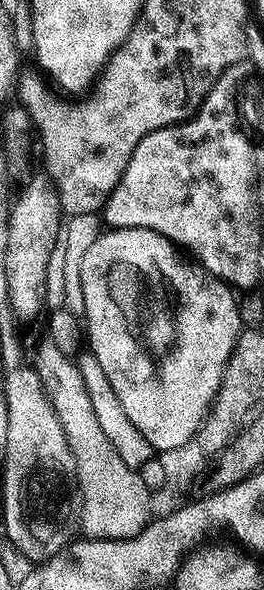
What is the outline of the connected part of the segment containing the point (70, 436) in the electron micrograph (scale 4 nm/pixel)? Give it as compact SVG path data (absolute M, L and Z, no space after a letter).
M46 339L39 347L38 358L33 359L32 366L60 419L60 427L64 427L64 439L68 439L68 447L72 447L72 455L76 459L78 487L82 491L81 532L87 538L100 541L122 541L136 536L151 520L152 494L144 487L144 479L140 479L138 470L128 467L128 463L120 459L116 447L112 447L104 436L100 422L92 412L92 402L88 399L77 360Z

